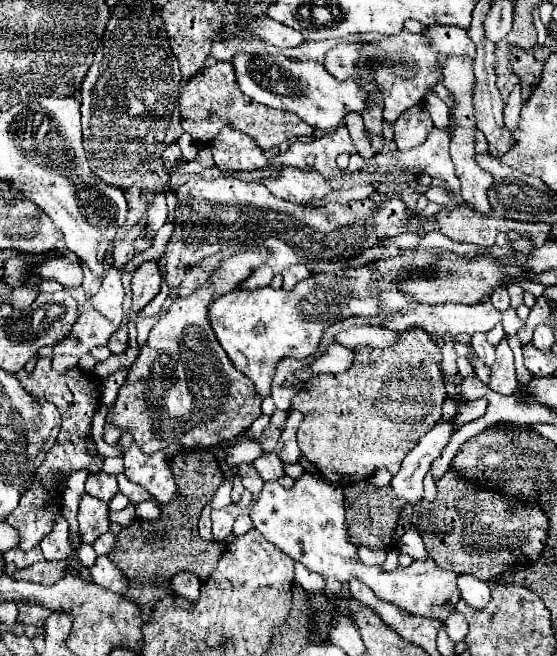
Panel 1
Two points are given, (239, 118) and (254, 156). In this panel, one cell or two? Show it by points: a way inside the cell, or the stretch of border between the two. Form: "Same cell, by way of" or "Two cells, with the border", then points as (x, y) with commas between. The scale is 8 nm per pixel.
Two cells, with the border (209, 145), (225, 125), (232, 125), (234, 128), (253, 136), (258, 146), (265, 150)

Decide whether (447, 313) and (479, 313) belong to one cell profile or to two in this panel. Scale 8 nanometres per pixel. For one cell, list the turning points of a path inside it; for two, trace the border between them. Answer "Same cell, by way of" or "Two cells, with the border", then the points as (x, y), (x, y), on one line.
Same cell, by way of (463, 313)

